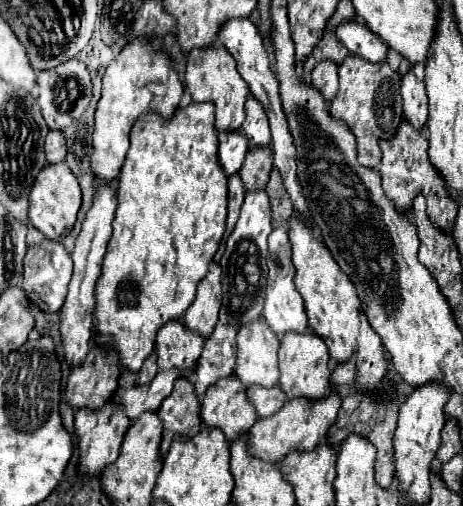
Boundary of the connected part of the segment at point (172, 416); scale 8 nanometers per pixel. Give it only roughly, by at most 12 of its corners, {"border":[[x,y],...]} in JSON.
{"border":[[186,379],[174,383],[158,417],[164,423],[160,457],[176,435],[200,429],[200,401]]}

